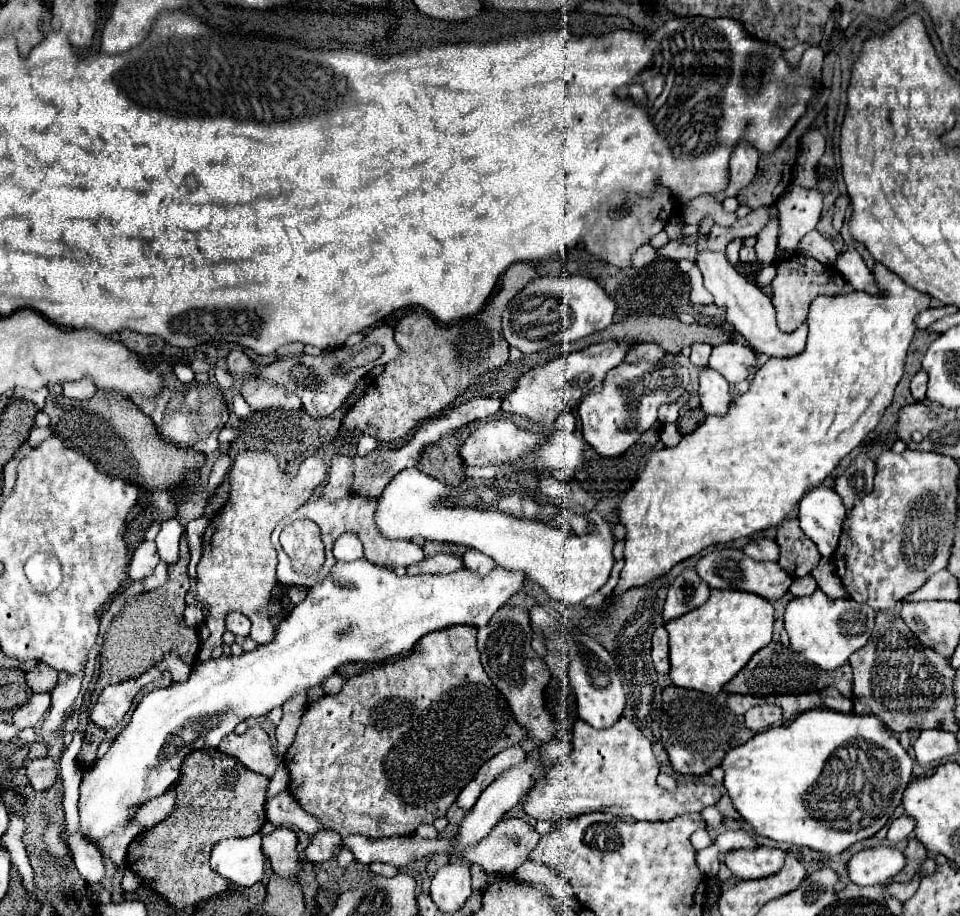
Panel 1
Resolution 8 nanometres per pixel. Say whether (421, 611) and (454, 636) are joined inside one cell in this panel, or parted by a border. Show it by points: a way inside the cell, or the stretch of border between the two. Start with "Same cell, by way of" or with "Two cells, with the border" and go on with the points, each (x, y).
Two cells, with the border (411, 652), (417, 641), (421, 640), (421, 637), (433, 631), (440, 631), (455, 625), (472, 625), (477, 628)

